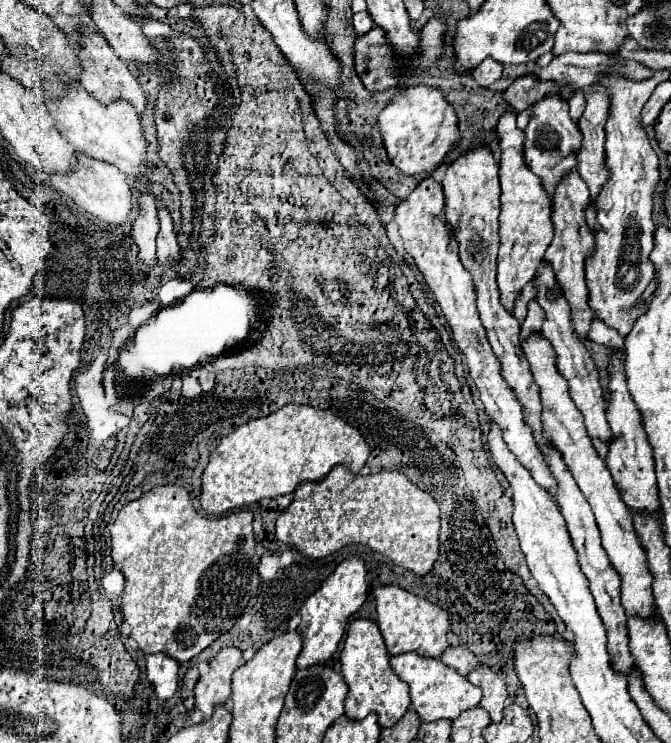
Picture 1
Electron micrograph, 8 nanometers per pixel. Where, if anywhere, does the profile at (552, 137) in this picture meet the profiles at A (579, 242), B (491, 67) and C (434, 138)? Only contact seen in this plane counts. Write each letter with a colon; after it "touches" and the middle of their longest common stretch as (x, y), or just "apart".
A: touches (561, 178)
B: apart
C: apart

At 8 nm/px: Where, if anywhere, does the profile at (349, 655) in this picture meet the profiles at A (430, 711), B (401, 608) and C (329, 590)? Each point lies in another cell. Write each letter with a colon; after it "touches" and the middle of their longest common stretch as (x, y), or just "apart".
A: touches (401, 679)
B: touches (382, 637)
C: touches (346, 629)

